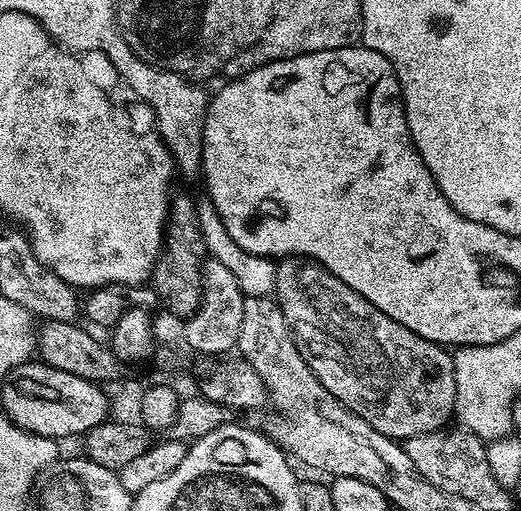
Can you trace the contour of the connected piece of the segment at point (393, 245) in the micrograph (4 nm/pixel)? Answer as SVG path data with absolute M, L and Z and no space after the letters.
M362 45L318 51L266 63L264 67L253 69L248 75L224 84L219 92L210 96L205 117L201 175L203 179L207 178L206 198L217 209L221 221L225 221L229 237L233 237L233 241L237 241L237 245L241 245L245 253L263 255L276 261L288 257L314 260L329 273L345 281L349 289L361 293L361 297L365 297L369 305L381 309L385 317L393 317L397 325L405 325L405 329L417 333L417 337L425 337L425 341L433 341L451 349L489 345L489 327L491 319L497 315L493 309L499 305L501 289L497 283L497 275L487 269L487 265L489 251L497 245L499 231L469 221L469 217L457 213L441 193L433 173L429 173L429 169L421 161L421 153L417 153L413 145L403 108L403 90L397 81L393 65L385 56Z

